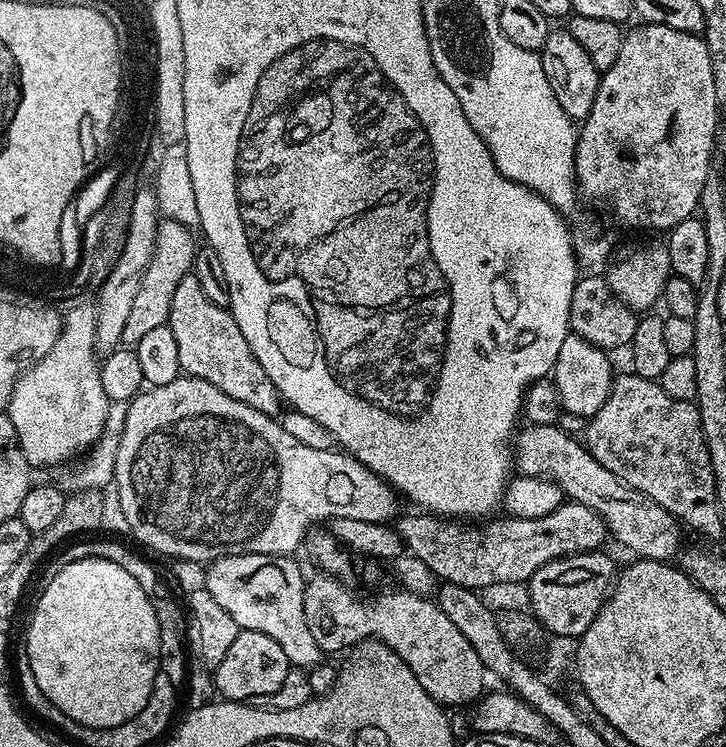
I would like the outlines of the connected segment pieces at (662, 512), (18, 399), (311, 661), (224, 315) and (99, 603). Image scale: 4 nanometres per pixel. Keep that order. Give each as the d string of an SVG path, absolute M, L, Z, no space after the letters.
M529 423L525 427L521 427L514 436L514 468L520 476L536 476L552 480L571 503L590 506L594 514L604 519L604 525L607 526L611 539L622 542L622 546L630 546L630 550L634 550L637 558L667 561L681 551L682 525L665 508L658 506L658 502L646 498L646 494L634 490L628 484L623 484L617 476L610 474L610 470L606 470L606 466L602 466L598 458L591 456L581 441L579 444L574 437L567 436L560 426Z
M91 303L76 304L68 313L63 313L60 337L58 342L54 342L54 350L21 373L8 400L6 411L19 436L20 448L26 454L29 467L52 470L86 453L103 432L109 403L106 390L102 390L96 351L96 309Z
M234 554L219 556L207 565L203 587L218 601L218 606L234 618L234 622L245 632L266 634L274 638L286 653L293 668L309 669L321 663L326 654L314 642L314 634L306 626L304 613L304 585L306 576L300 573L292 556L270 554Z
M189 274L178 282L170 302L167 325L178 342L178 362L187 375L202 378L210 382L210 386L218 386L222 394L230 394L230 398L246 402L246 406L267 416L275 417L281 411L280 392L274 382L266 378L266 370L262 370L262 362L254 358L246 338L242 338L238 322L234 322L225 305L210 302L210 298L202 294L202 286L198 286L196 276Z
M91 556L56 568L39 591L40 605L33 610L28 624L26 649L38 690L42 690L66 718L82 726L113 728L134 718L134 714L146 706L146 698L150 698L160 670L160 627L146 590L142 590L138 581L122 570L118 562Z

